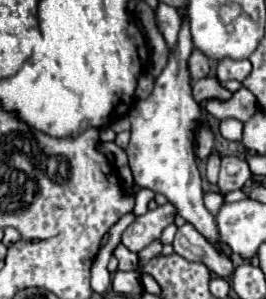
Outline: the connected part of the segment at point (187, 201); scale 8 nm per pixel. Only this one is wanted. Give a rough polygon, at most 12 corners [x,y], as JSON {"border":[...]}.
{"border":[[187,22],[153,92],[127,114],[135,184],[219,250],[193,150],[201,108]]}

